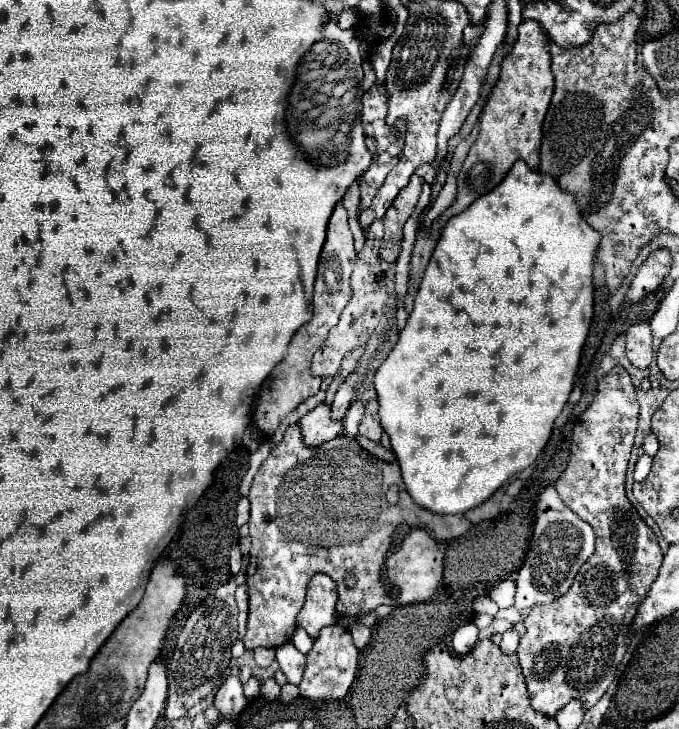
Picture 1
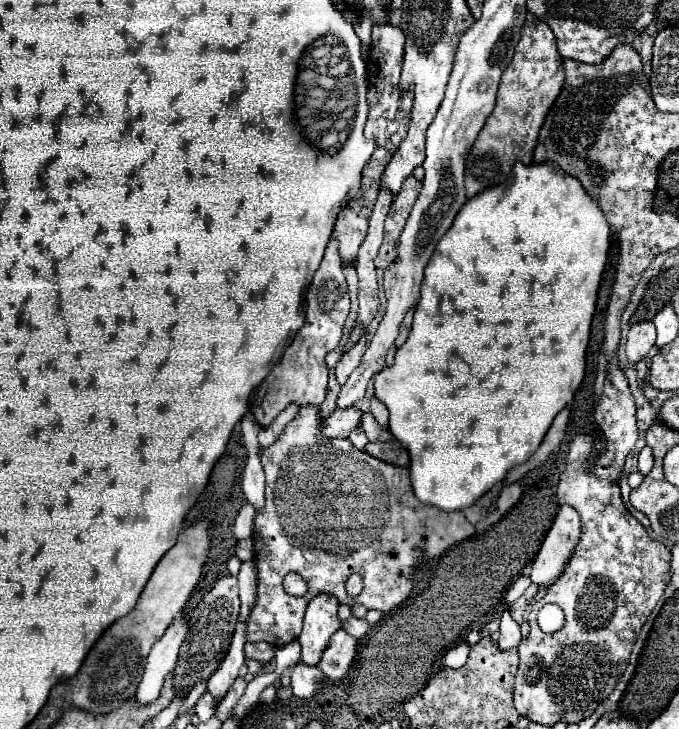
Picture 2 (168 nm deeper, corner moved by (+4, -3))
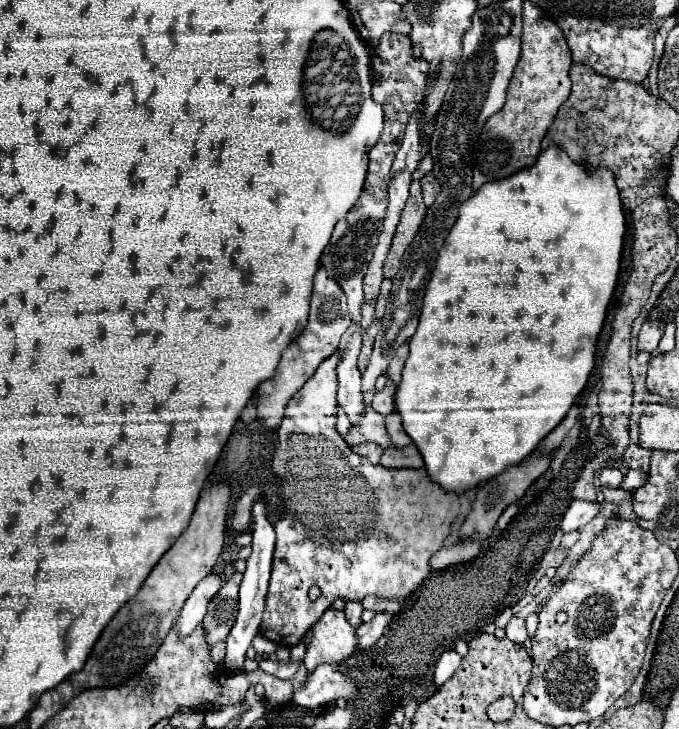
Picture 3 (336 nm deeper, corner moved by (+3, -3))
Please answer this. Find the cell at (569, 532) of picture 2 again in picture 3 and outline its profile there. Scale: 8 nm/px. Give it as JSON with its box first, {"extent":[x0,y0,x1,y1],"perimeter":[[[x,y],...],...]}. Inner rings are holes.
{"extent":[561,499,601,533],"perimeter":[[[575,499],[575,501],[571,503],[571,507],[567,509],[563,521],[561,521],[561,531],[563,531],[563,533],[569,533],[569,531],[573,531],[573,529],[583,527],[583,525],[589,523],[599,511],[601,511],[601,505],[599,505],[599,503]]]}

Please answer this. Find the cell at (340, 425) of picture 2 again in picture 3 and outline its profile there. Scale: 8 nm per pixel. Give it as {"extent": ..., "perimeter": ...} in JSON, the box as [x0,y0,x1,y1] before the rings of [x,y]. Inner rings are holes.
{"extent":[347,407,395,449],"perimeter":[[[371,407],[367,409],[367,417],[363,417],[363,425],[351,427],[351,431],[347,433],[347,443],[349,445],[357,445],[357,443],[363,443],[363,441],[373,441],[373,443],[381,445],[383,449],[395,447],[393,441],[387,435],[385,417],[379,415],[377,411],[373,411]]]}

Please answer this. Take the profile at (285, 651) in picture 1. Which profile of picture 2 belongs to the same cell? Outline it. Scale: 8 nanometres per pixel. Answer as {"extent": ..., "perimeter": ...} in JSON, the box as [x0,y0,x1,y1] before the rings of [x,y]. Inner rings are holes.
{"extent":[292,663,324,699],"perimeter":[[[296,663],[294,667],[292,667],[292,691],[294,691],[294,695],[296,697],[300,697],[300,699],[308,699],[308,697],[312,697],[314,695],[314,691],[316,691],[316,685],[318,685],[318,681],[324,677],[322,673],[320,673],[320,669],[318,667],[312,667],[312,665],[306,665],[306,663]]]}

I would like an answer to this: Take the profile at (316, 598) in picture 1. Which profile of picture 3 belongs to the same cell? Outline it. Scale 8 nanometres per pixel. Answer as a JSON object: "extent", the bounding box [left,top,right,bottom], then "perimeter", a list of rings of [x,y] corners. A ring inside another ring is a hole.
{"extent":[305,609,357,671],"perimeter":[[[329,609],[313,627],[315,637],[305,653],[305,667],[313,671],[321,663],[341,663],[357,649],[355,627],[349,625],[343,611]]]}

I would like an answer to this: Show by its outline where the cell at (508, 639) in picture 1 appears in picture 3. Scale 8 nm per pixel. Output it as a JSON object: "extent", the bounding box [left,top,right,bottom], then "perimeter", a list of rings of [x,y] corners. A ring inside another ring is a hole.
{"extent":[507,617,527,643],"perimeter":[[[513,617],[509,623],[507,623],[507,639],[511,639],[513,643],[525,643],[527,639],[527,629],[525,629],[525,621],[519,619],[519,617]]]}

